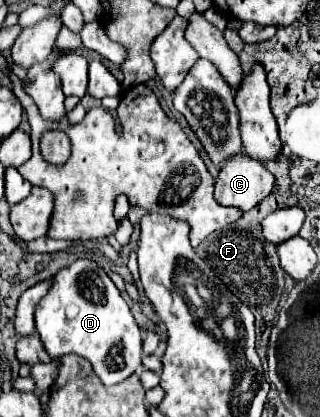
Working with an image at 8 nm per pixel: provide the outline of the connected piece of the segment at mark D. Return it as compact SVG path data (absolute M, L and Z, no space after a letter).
M88 257L76 259L54 275L50 293L38 303L36 329L50 357L74 353L88 359L104 385L124 381L140 365L140 327L114 281Z

